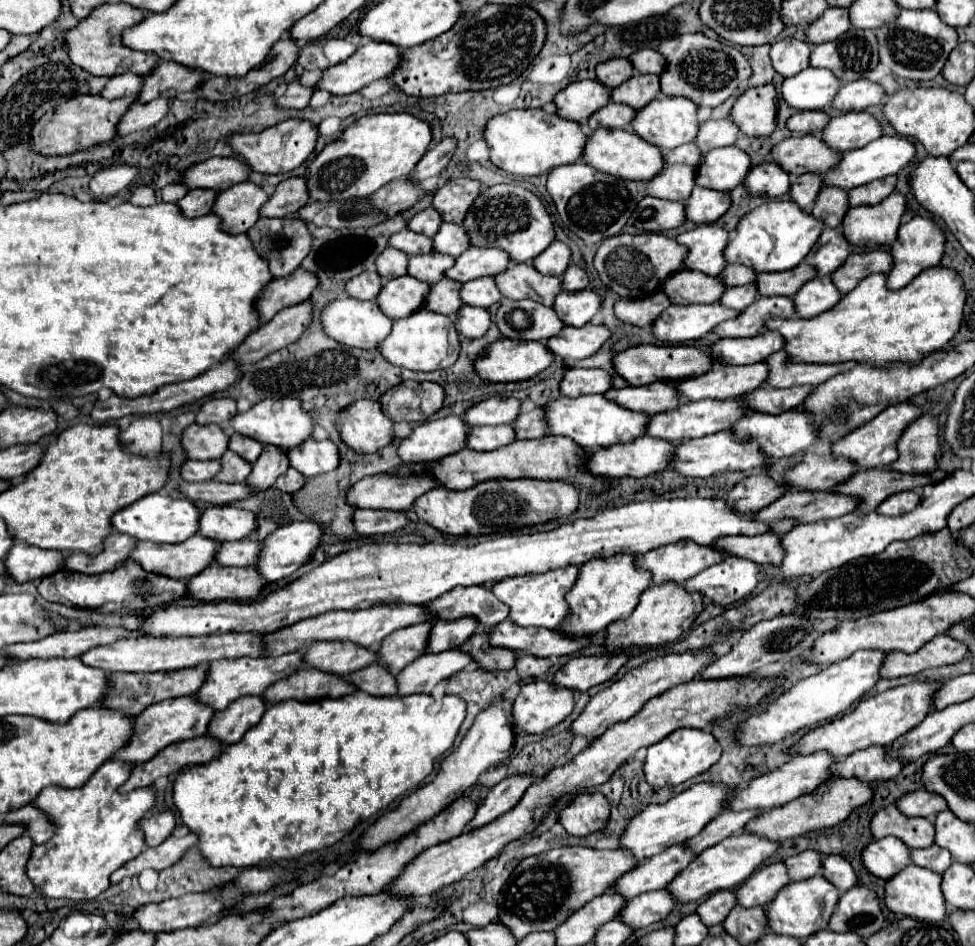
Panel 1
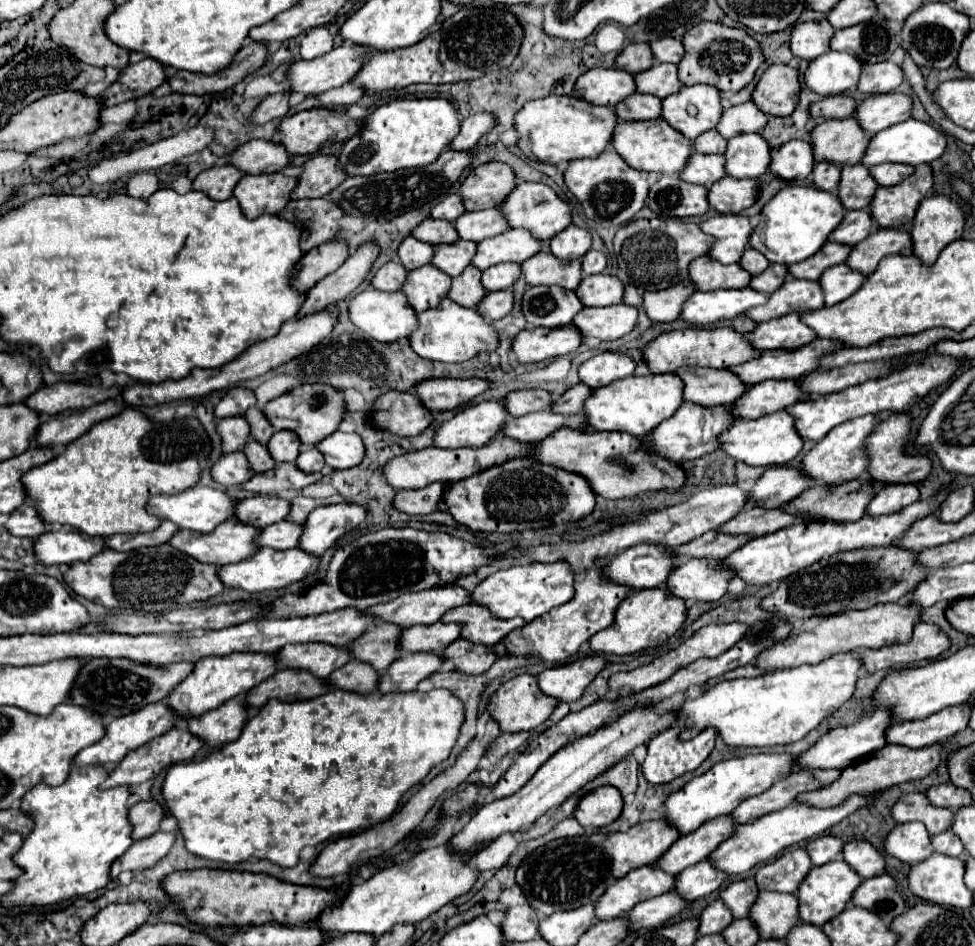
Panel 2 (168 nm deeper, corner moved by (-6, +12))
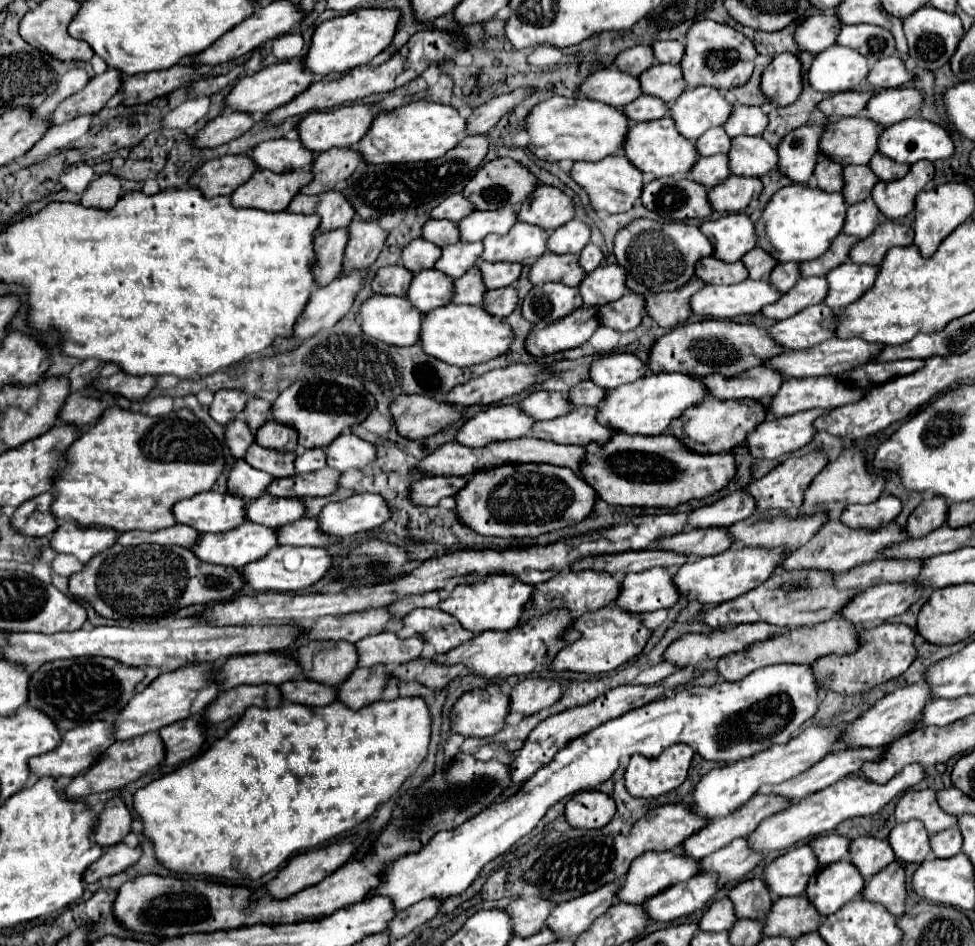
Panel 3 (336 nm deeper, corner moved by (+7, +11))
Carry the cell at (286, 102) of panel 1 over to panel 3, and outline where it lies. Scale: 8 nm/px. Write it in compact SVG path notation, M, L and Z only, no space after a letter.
M224 112L210 120L194 138L198 148L216 148L240 138L254 126L254 116L246 112Z

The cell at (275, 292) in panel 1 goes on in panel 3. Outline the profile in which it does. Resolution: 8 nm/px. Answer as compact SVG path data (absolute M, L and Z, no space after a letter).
M338 228L326 234L318 234L314 238L314 252L316 252L316 262L314 262L314 280L318 286L330 284L342 270L342 254L344 246L348 242L348 230Z

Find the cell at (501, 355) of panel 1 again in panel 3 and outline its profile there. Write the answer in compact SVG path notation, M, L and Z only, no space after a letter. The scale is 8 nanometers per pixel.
M584 306L574 310L574 314L560 318L558 322L550 322L546 326L534 326L526 336L524 348L528 350L528 354L542 358L588 342L588 338L598 328L594 310L596 308Z

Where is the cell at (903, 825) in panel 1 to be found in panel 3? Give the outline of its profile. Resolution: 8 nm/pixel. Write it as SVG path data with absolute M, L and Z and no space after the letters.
M910 790L906 792L894 810L896 822L908 822L908 820L920 820L926 826L926 832L938 834L946 828L952 828L956 818L940 810L936 802L936 792L934 790Z

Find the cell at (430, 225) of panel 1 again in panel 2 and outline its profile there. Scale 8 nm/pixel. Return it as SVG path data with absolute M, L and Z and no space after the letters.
M447 195L439 205L433 207L431 211L431 217L433 219L447 219L447 221L455 221L457 217L461 217L465 213L465 207L463 207L463 201L459 195Z

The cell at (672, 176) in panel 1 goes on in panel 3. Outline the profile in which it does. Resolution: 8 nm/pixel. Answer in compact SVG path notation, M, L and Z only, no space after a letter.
M726 154L698 158L696 164L692 166L692 170L686 174L686 178L694 180L694 182L706 186L706 188L712 188L712 186L720 184L728 176L730 176L730 170L728 170Z

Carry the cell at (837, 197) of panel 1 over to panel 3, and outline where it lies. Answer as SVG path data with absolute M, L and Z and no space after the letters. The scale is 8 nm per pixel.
M844 166L842 176L844 176L842 196L846 204L864 202L870 196L874 184L878 182L878 178L874 178L874 172L868 166Z

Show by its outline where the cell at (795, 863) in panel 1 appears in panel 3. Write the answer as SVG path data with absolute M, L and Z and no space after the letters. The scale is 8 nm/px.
M826 834L826 836L812 838L808 844L814 850L820 866L828 866L830 862L838 862L848 856L850 840L838 834Z

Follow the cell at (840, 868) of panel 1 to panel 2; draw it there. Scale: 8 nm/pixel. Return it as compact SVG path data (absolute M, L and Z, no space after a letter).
M861 839L861 841L849 841L843 847L843 859L863 877L875 877L885 871L885 853L877 849L873 843Z

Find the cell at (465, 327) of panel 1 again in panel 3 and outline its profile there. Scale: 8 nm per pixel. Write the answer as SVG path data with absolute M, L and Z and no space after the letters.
M512 286L506 288L498 288L498 290L488 290L484 294L484 302L482 308L498 318L506 318L518 304L518 294Z

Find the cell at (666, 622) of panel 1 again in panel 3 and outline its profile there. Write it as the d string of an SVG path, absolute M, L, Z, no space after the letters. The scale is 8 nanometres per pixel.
M616 604L596 610L596 612L590 612L590 614L582 614L580 618L576 618L574 626L576 626L576 630L582 632L582 638L558 652L558 656L550 664L552 670L556 670L556 672L558 670L574 670L574 672L600 674L600 672L616 670L624 662L636 658L644 650L646 642L652 636L652 630L644 626L640 616L634 616Z

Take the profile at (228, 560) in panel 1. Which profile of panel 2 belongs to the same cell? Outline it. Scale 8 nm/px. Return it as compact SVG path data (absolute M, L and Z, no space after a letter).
M279 521L275 525L265 527L257 543L261 547L273 547L273 549L293 549L299 545L299 537L303 535L303 525L297 525L293 521Z

